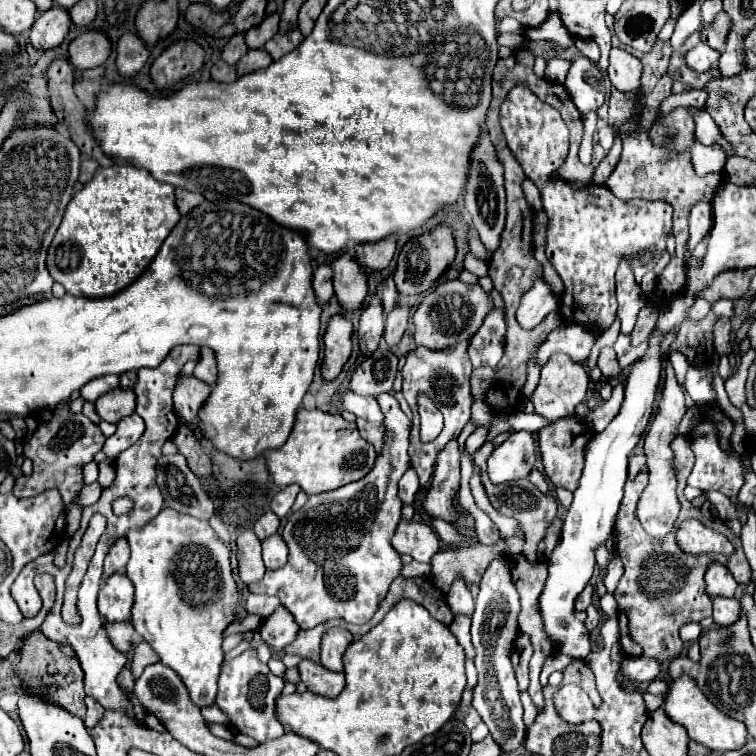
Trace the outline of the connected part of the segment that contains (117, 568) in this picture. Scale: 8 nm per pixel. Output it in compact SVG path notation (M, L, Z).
M121 538L119 542L115 542L109 550L109 554L105 556L105 572L103 572L103 580L109 578L115 572L125 572L125 566L129 562L129 544L125 538Z

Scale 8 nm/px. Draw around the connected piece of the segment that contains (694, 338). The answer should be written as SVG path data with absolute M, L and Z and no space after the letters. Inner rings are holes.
M709 312L703 320L685 320L677 332L677 338L669 346L669 352L681 352L691 366L705 366L713 358L713 328L719 316Z

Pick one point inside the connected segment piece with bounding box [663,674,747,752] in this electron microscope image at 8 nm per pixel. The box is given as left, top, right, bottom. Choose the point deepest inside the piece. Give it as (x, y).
(685, 704)

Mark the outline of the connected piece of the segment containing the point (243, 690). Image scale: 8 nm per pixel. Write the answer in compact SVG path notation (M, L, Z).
M249 648L241 656L223 662L219 676L217 706L231 718L231 724L239 732L255 738L261 744L265 740L273 740L285 734L281 722L275 718L275 698L281 694L281 690L283 690L283 680L271 674L269 666L259 662L257 652Z

